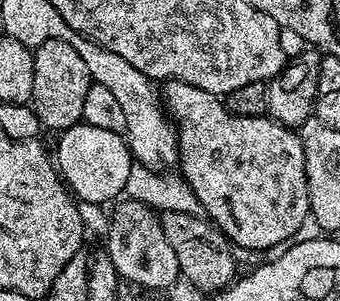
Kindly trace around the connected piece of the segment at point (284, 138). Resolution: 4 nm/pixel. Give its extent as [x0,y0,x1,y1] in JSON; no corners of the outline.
[161,82,311,249]

